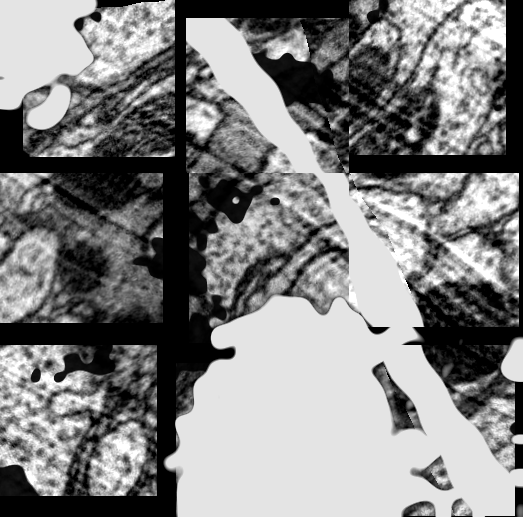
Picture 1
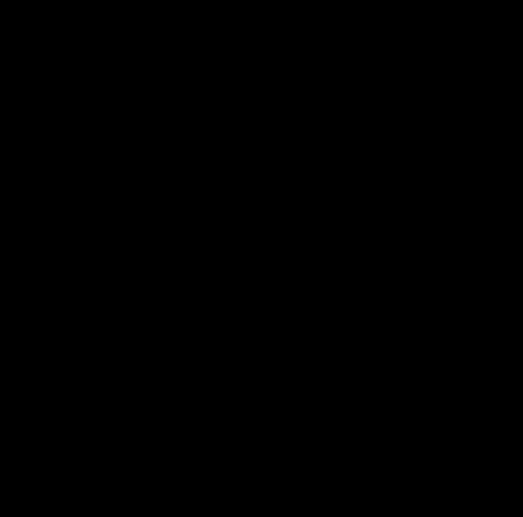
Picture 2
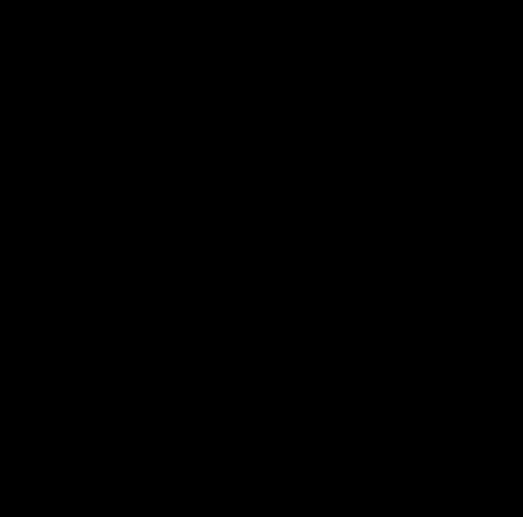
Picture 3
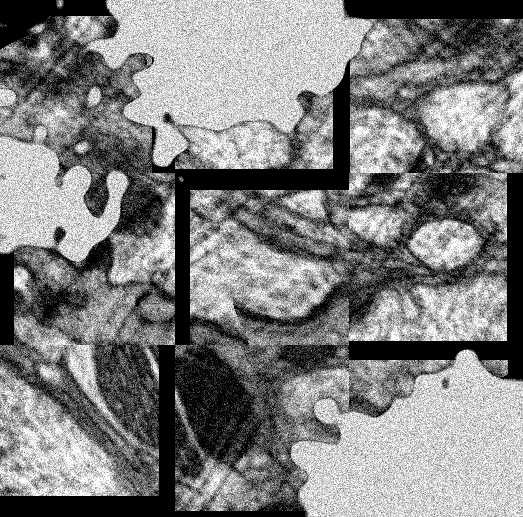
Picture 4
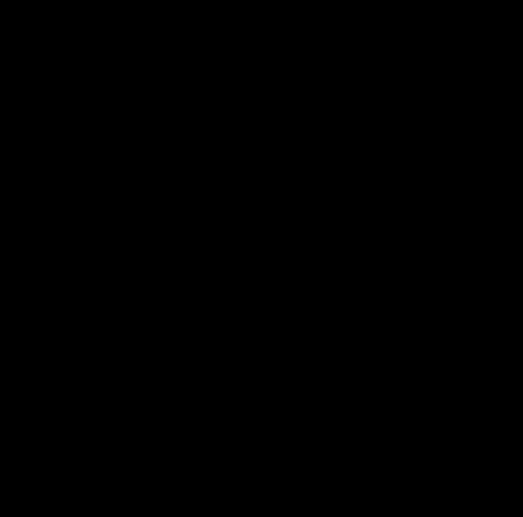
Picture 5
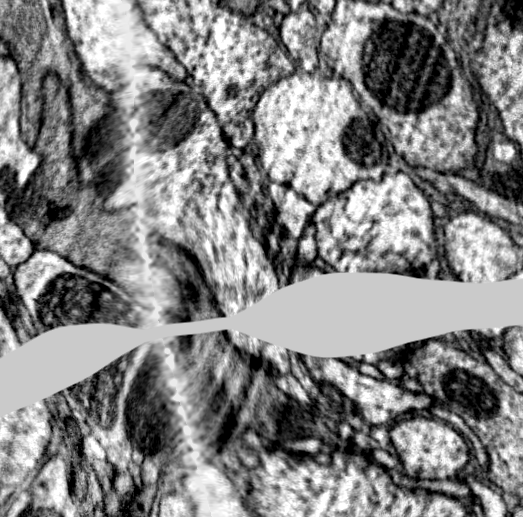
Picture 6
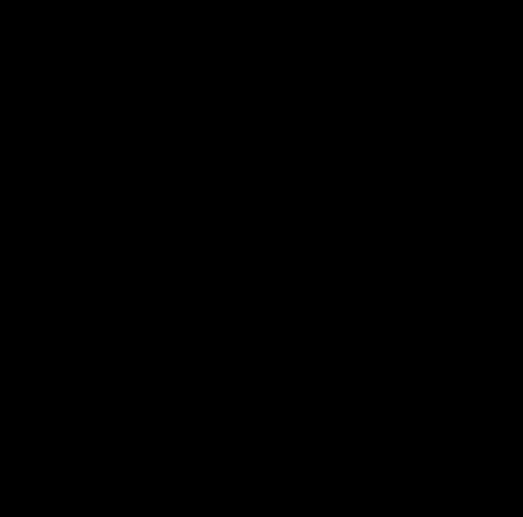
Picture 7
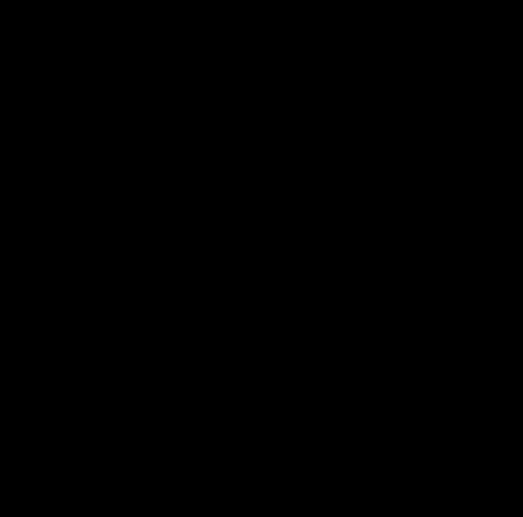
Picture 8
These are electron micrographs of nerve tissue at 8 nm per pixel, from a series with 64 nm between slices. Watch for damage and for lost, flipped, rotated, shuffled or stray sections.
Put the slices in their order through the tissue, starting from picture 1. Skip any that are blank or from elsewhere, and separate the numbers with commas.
1, 4, 6

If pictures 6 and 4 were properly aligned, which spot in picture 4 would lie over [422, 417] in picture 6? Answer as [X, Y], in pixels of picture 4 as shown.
[426, 222]

